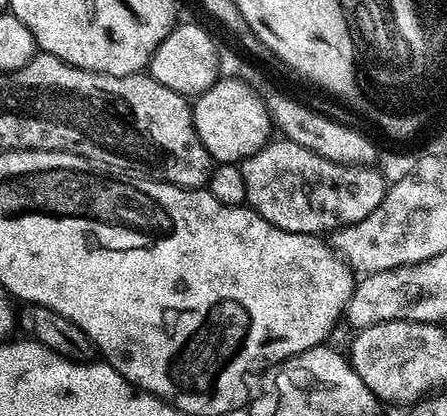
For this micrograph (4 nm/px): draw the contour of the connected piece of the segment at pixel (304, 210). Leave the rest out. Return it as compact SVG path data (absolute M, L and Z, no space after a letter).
M285 139L268 143L241 166L248 191L246 205L268 223L293 233L330 235L346 225L360 223L380 207L388 188L387 181L370 173L374 171L369 168L338 165Z

